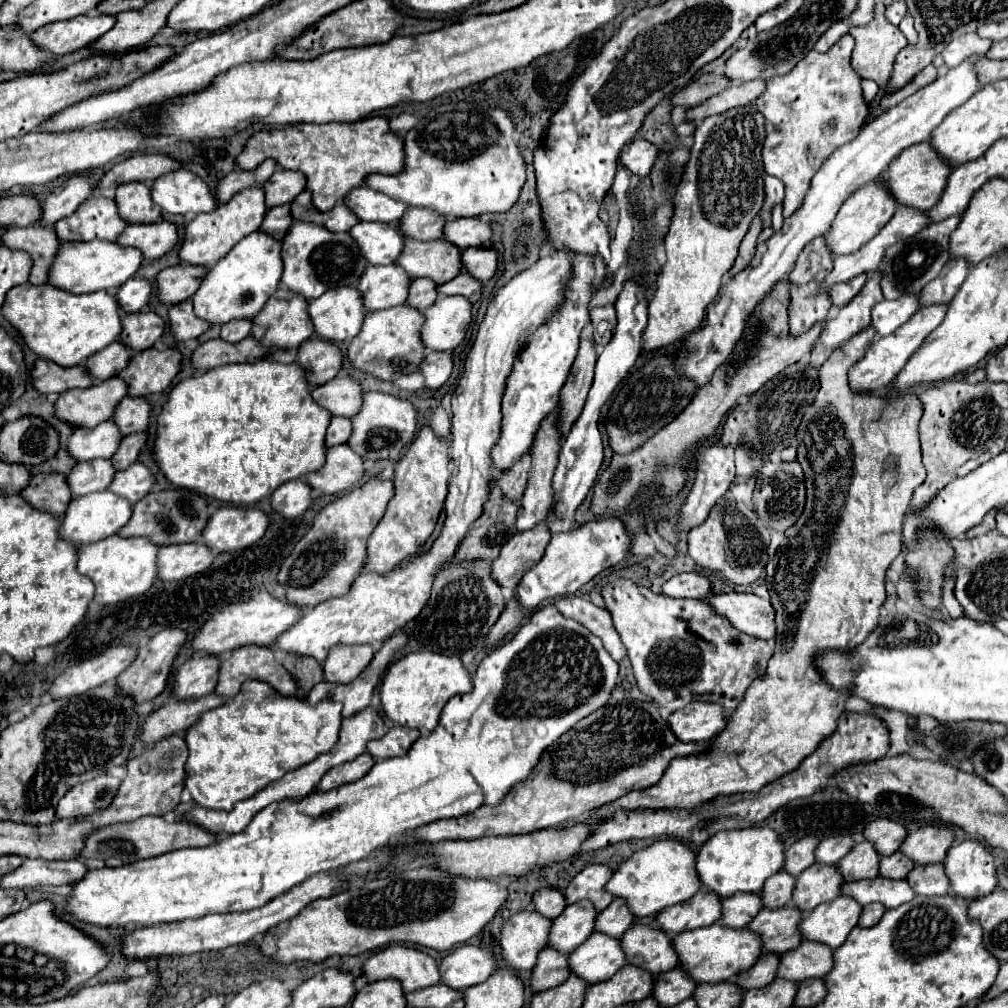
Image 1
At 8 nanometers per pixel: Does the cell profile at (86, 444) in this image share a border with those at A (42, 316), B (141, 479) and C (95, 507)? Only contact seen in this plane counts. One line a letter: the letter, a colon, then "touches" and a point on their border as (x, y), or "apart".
A: apart
B: apart
C: apart

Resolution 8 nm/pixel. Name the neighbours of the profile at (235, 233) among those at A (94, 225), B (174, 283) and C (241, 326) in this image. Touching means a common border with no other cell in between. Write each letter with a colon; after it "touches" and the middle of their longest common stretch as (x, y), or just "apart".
A: apart
B: touches (195, 265)
C: apart

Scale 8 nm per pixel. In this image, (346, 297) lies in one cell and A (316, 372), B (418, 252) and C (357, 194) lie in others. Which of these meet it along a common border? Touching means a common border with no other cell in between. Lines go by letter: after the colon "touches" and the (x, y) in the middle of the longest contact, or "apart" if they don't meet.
A: touches (324, 339)
B: apart
C: apart

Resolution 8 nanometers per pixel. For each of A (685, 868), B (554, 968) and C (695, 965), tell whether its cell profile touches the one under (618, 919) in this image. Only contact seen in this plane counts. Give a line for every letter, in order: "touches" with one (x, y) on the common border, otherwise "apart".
A: touches (626, 905)
B: apart
C: apart

